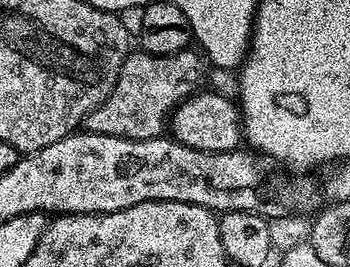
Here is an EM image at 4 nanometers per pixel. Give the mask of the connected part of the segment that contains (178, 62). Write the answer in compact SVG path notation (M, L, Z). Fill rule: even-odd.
M192 48L168 54L165 58L143 52L129 53L110 96L106 96L106 100L88 114L87 129L94 134L130 140L161 137L174 111L183 106L192 95L199 94L205 85L204 66L206 67L205 59Z

